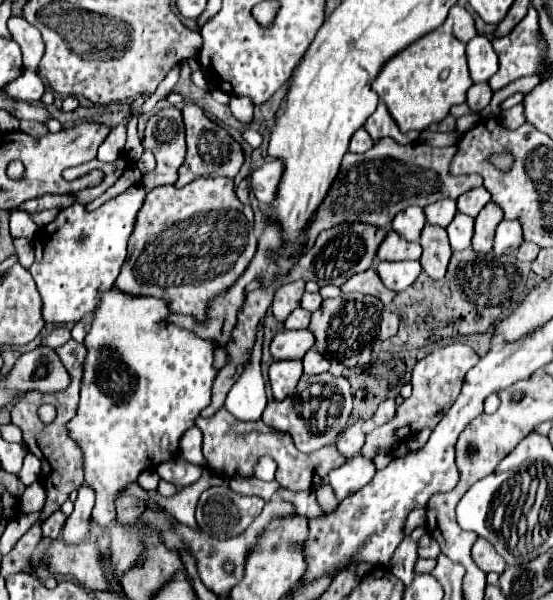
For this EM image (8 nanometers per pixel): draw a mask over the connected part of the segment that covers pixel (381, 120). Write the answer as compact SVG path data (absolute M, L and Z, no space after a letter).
M379 103L379 107L375 109L375 113L367 119L367 123L363 125L367 129L367 133L373 137L373 141L379 141L383 137L391 137L395 139L399 145L407 145L413 143L421 133L419 131L409 131L409 133L401 133L397 123L393 121L393 117L389 115L385 103Z

